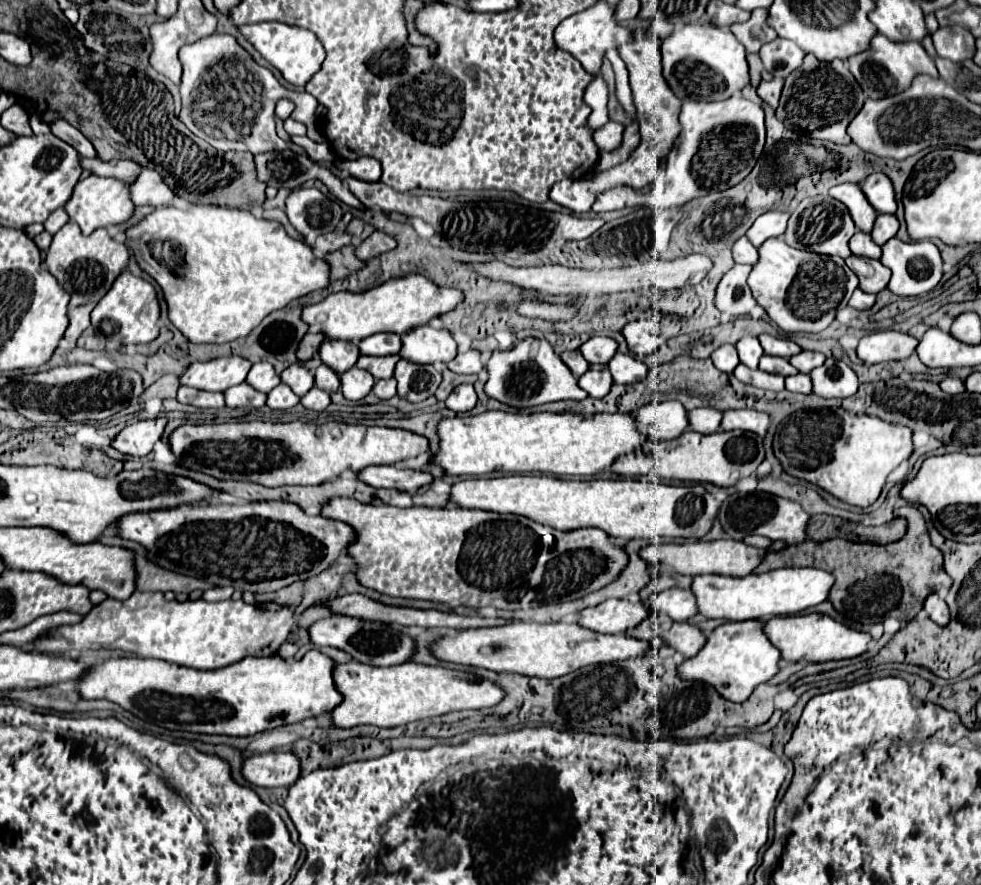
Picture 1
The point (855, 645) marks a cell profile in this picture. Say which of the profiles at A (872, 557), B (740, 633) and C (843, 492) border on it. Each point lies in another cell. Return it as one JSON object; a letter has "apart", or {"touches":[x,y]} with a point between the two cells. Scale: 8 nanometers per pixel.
{"A":{"touches":[848,622]},"B":{"touches":[770,640]},"C":"apart"}

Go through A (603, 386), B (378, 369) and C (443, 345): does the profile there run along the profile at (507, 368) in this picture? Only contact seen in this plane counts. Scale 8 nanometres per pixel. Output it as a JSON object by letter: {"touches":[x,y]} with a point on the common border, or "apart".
{"A":{"touches":[581,388]},"B":"apart","C":"apart"}

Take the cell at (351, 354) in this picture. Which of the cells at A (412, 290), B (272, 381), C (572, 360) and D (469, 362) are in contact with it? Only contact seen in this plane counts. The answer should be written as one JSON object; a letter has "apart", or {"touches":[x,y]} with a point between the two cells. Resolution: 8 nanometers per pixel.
{"A":{"touches":[336,339]},"B":"apart","C":"apart","D":"apart"}

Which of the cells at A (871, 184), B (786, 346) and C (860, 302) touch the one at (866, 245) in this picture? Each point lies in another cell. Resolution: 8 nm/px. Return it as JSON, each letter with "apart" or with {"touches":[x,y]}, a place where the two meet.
{"A":"apart","B":"apart","C":"apart"}

